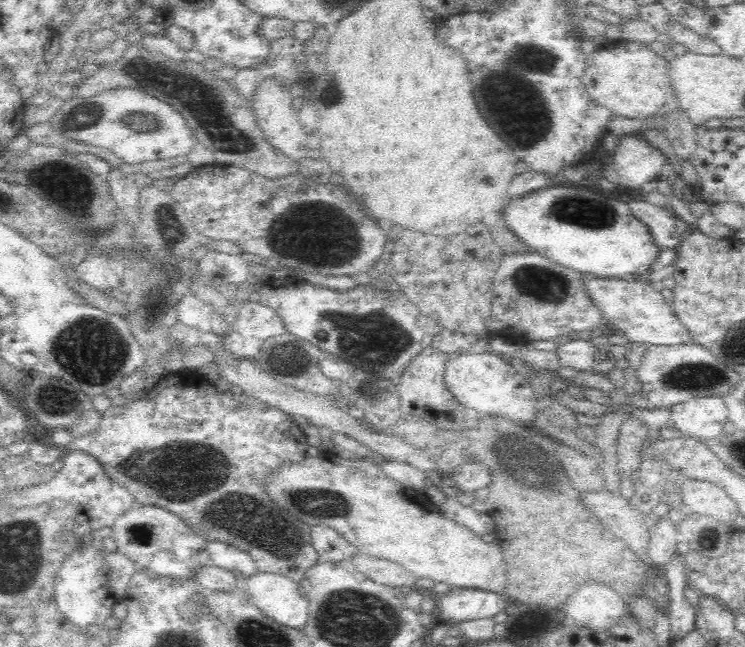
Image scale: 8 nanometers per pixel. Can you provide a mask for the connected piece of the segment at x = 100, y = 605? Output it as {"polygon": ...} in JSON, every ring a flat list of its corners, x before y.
{"polygon":[[80,548,80,552,72,552,68,556,68,564,58,570,54,584,54,598,60,612,76,626,88,626,96,622,104,622,112,612,114,600,108,592,108,580,104,576,104,568,100,568,100,552,94,548]]}

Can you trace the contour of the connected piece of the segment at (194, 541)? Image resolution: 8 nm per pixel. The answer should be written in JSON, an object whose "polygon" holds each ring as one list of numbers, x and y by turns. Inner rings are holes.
{"polygon":[[134,503,126,512,116,518,112,526,110,540,120,544,120,552,126,554,130,560,150,560,158,558,160,562,136,562,138,568,150,568,158,574,168,574,171,578,190,578,192,570,208,562,208,554,204,552,206,540,196,536,191,528,188,528,178,516,174,516,167,509,158,508,156,505,139,505],[142,564,142,566,140,566]]}

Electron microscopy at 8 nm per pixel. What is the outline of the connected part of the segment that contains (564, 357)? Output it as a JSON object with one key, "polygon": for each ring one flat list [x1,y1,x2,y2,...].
{"polygon":[[588,336,571,337,568,342,557,345,555,349,559,366,564,369,586,372,598,368,594,362,597,349,592,346]]}

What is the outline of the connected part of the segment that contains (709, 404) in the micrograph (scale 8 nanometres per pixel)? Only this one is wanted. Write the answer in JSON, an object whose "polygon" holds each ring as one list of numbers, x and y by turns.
{"polygon":[[720,396,692,398,672,408,671,420,676,420,679,432,691,438,710,440,722,434,728,422,728,407]]}

